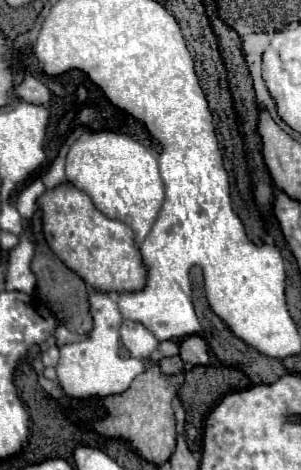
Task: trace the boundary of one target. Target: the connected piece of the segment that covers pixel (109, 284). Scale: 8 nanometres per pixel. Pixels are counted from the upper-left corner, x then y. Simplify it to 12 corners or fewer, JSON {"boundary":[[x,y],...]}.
{"boundary":[[72,184],[38,198],[50,250],[102,292],[146,268],[124,222]]}

